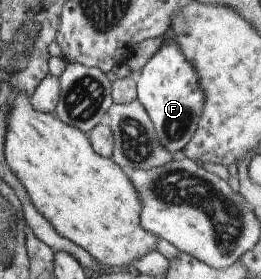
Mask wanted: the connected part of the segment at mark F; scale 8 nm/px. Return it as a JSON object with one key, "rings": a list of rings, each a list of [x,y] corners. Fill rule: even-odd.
{"rings":[[[164,36],[159,50],[134,77],[137,100],[146,108],[157,142],[168,153],[178,154],[192,137],[203,106],[203,91],[195,71],[183,58],[179,47]]]}

